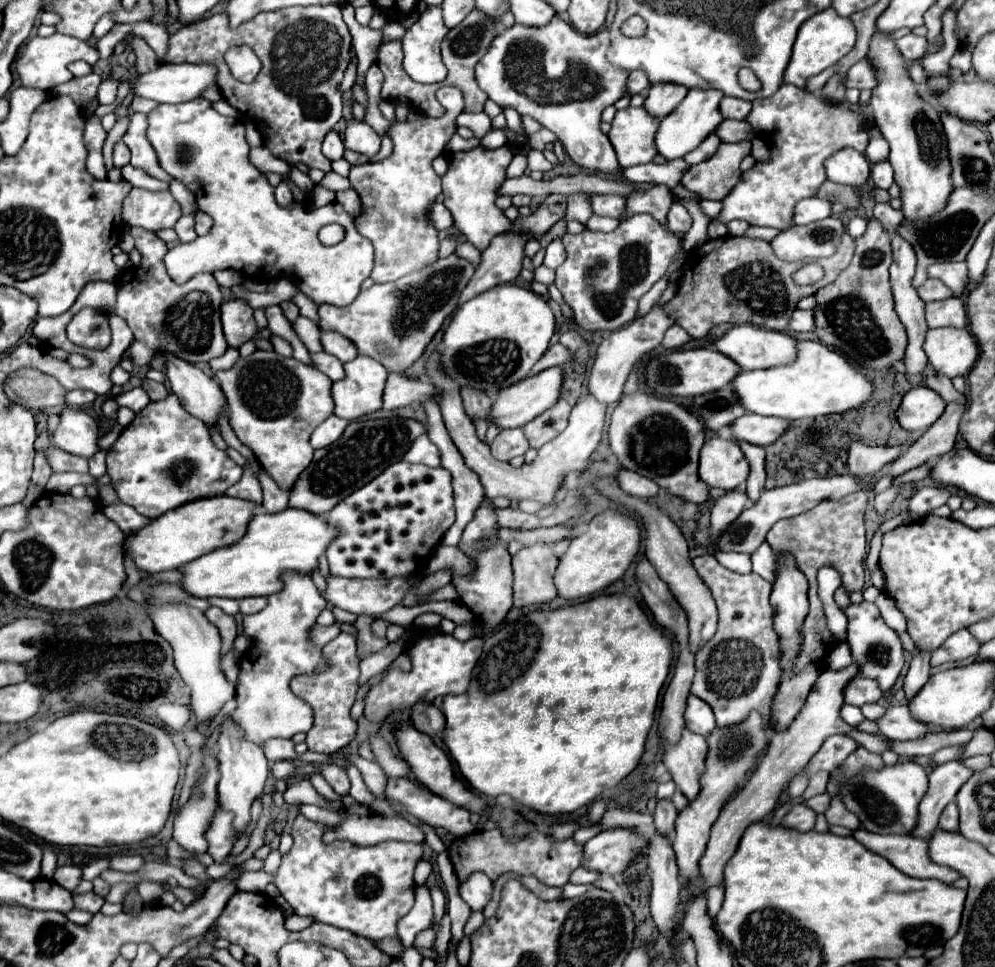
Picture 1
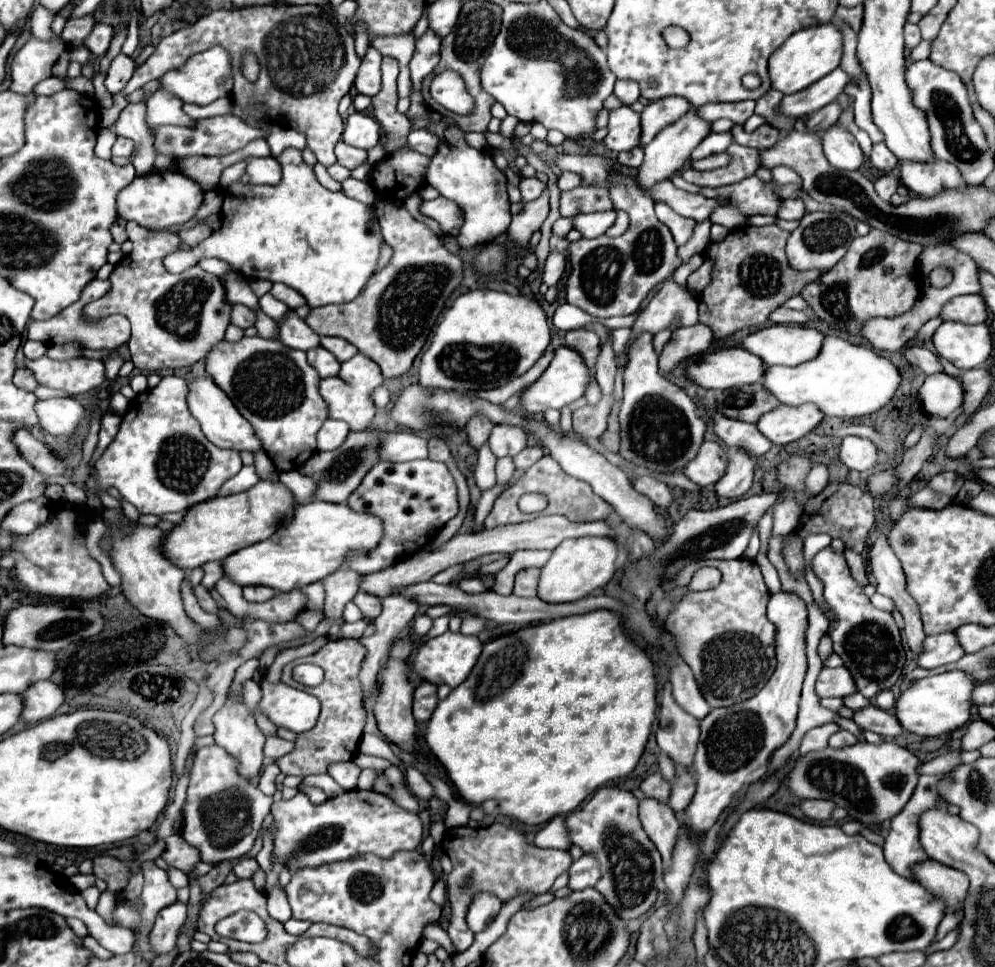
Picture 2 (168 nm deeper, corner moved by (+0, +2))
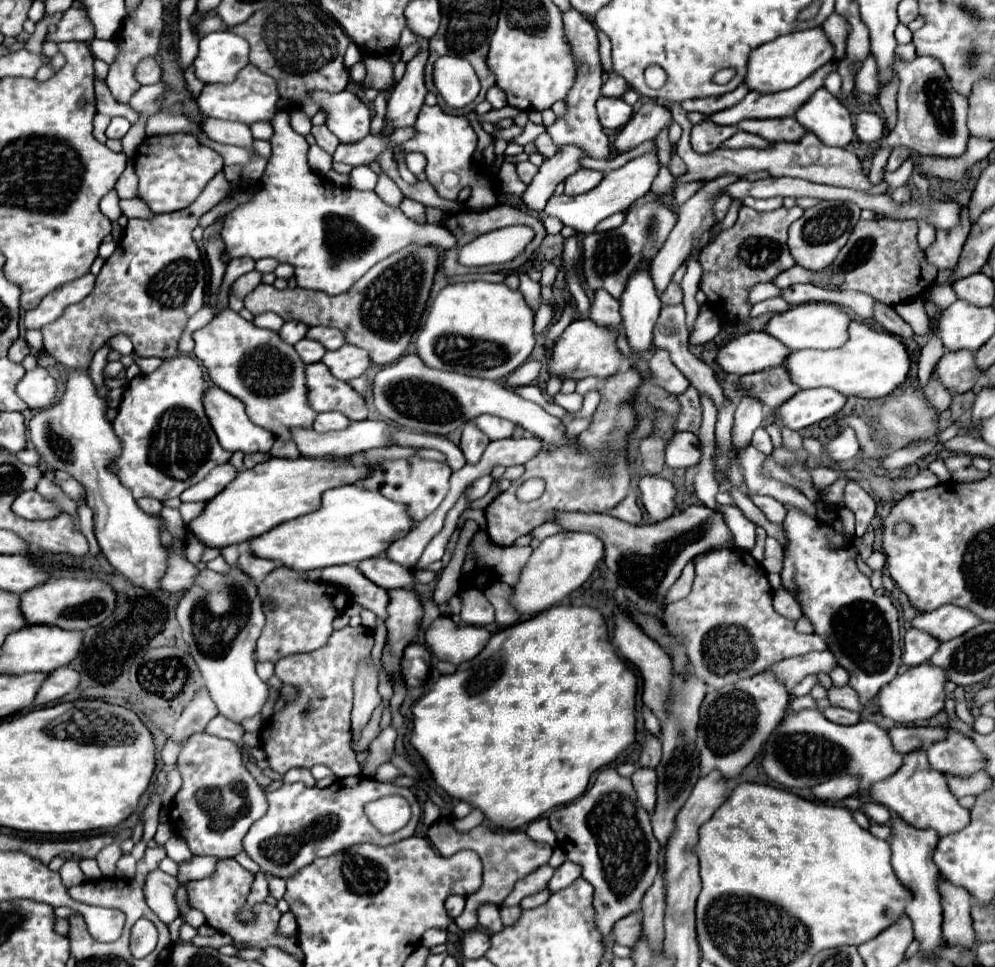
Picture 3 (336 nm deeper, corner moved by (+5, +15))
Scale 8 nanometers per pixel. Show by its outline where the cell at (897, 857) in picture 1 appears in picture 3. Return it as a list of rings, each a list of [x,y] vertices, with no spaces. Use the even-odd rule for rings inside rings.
[[[939,881],[943,903],[943,937],[951,947],[971,949],[975,945],[975,931],[971,919],[971,897],[955,885]]]

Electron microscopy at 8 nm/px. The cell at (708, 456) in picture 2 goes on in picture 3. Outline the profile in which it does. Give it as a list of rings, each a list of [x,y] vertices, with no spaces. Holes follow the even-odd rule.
[[[673,433],[665,447],[665,465],[673,469],[687,469],[697,465],[699,457],[701,451],[693,433]]]

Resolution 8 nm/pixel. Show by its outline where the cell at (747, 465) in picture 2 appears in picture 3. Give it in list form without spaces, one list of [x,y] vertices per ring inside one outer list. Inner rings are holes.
[[[741,397],[735,413],[735,429],[733,429],[733,447],[735,451],[745,449],[751,443],[751,435],[757,427],[763,425],[765,413],[763,403],[755,397]]]

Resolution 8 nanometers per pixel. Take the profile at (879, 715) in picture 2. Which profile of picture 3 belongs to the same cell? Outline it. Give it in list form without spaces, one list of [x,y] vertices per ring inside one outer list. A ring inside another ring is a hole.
[[[831,685],[827,689],[827,699],[831,701],[831,705],[851,709],[851,711],[861,711],[861,703],[857,701],[857,693],[849,685],[843,685],[843,687]]]

